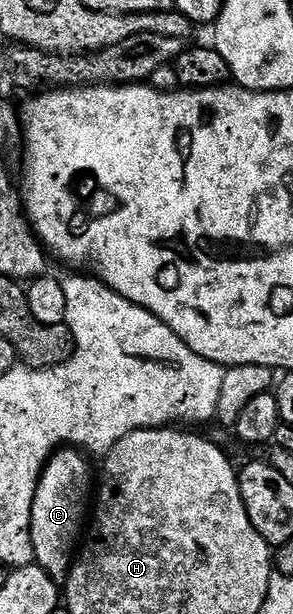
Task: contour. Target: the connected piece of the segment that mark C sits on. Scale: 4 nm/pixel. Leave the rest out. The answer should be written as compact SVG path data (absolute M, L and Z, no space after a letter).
M67 447L55 452L41 474L38 490L34 494L30 518L34 562L57 582L63 581L71 570L74 553L86 528L84 515L87 512L89 515L90 501L94 496L94 472L92 476L92 468L88 463L89 457L77 449Z

